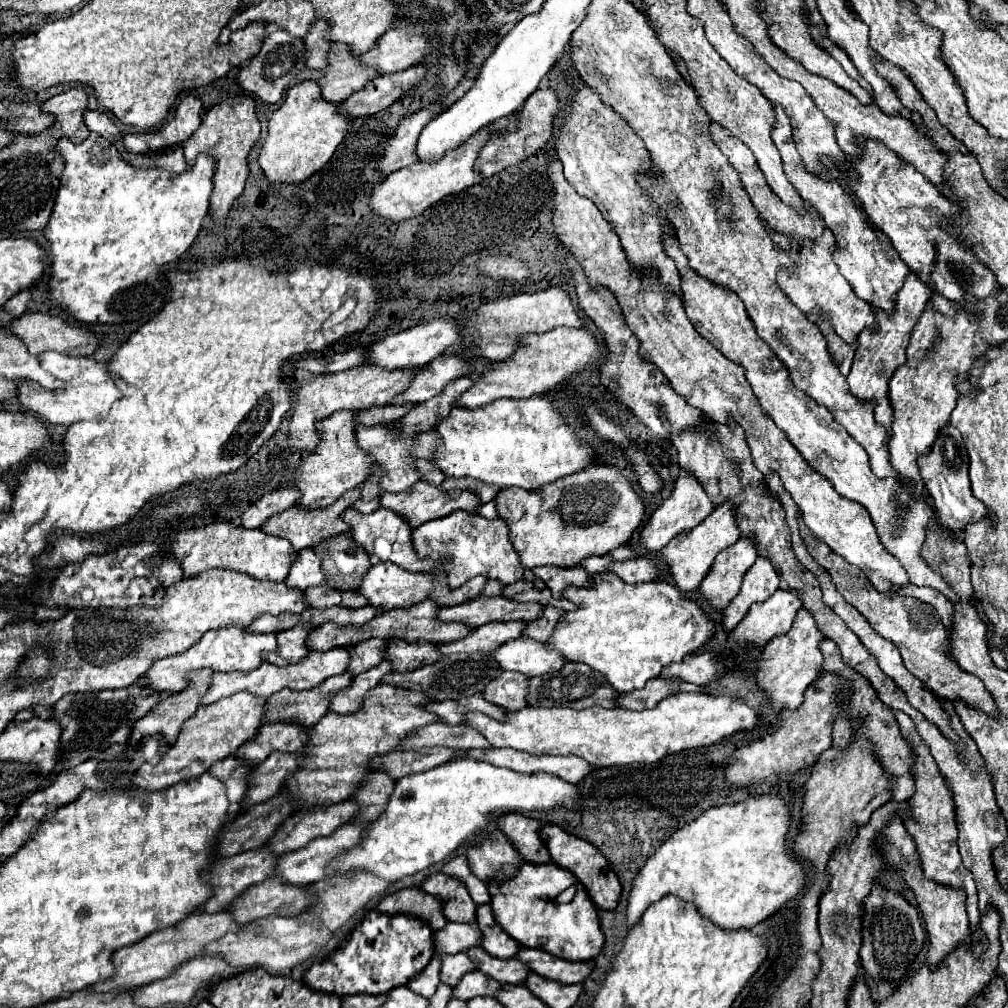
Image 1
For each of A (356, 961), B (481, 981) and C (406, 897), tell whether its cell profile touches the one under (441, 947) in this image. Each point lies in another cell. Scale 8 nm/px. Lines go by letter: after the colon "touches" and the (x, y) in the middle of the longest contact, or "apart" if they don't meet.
A: touches (433, 942)
B: apart
C: touches (443, 927)

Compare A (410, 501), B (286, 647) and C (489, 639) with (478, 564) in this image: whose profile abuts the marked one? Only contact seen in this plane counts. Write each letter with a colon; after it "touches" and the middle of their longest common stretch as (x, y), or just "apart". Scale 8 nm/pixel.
A: touches (447, 515)
B: apart
C: apart

